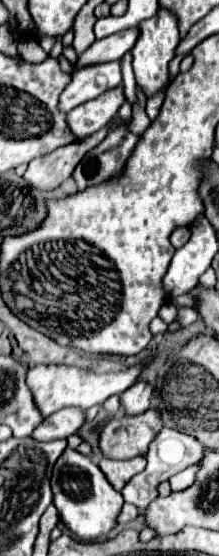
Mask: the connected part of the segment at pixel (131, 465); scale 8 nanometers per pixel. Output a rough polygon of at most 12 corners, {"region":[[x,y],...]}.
{"region":[[144,455],[100,461],[102,473],[116,491],[134,475],[144,471]]}

